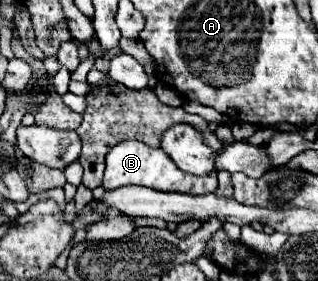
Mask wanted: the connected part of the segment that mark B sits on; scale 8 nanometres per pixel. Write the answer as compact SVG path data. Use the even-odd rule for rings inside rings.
M123 141L107 153L107 169L103 177L103 187L117 189L125 185L143 185L157 191L177 191L177 193L189 193L189 195L207 195L217 189L217 171L211 171L203 177L191 175L191 173L181 171L171 161L171 157L163 153L163 149L149 147L141 141Z

